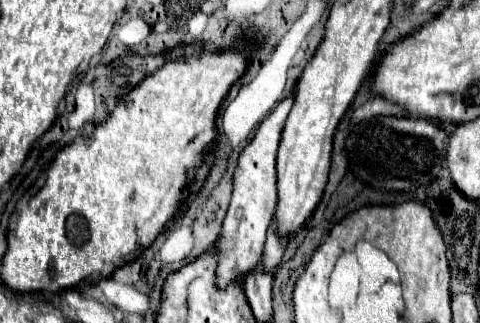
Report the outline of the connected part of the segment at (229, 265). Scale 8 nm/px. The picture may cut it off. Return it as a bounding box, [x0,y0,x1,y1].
[219,90,295,286]

